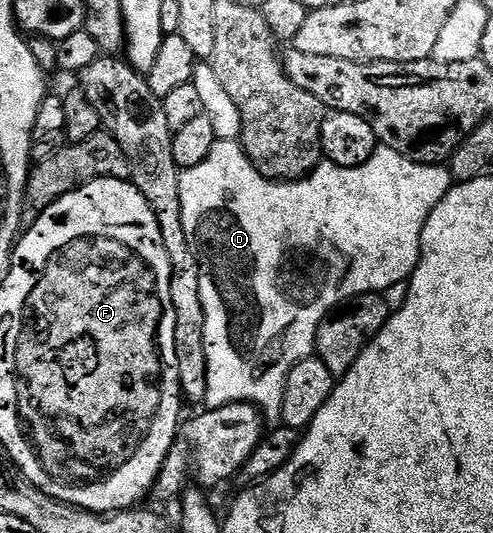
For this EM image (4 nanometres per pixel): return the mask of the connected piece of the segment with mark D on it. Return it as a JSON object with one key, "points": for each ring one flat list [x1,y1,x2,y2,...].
{"points":[[217,141,210,155,206,155,206,159,198,163,198,167,183,170,180,174,182,227,186,227,186,239,198,261,202,307,206,311,204,338,208,364,208,390,204,405,208,409,217,409,245,401,247,405,257,406,269,422,279,422,286,379,299,361,313,356,320,324,327,319,329,313,339,309,353,297,361,297,367,293,382,295,387,289,394,287,394,283,402,283,411,278,412,272,420,262,420,240,426,227,426,219,432,214,432,209,438,207,438,203,447,195,453,184,451,172,443,164,423,165,398,155,398,151,383,147,377,148,367,163,353,169,321,163,301,181,283,182,270,181,263,177,244,154,244,146,240,141]]}

